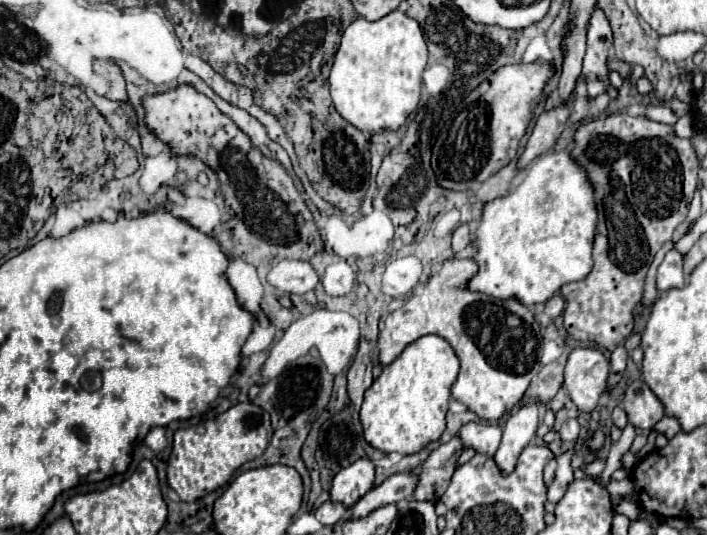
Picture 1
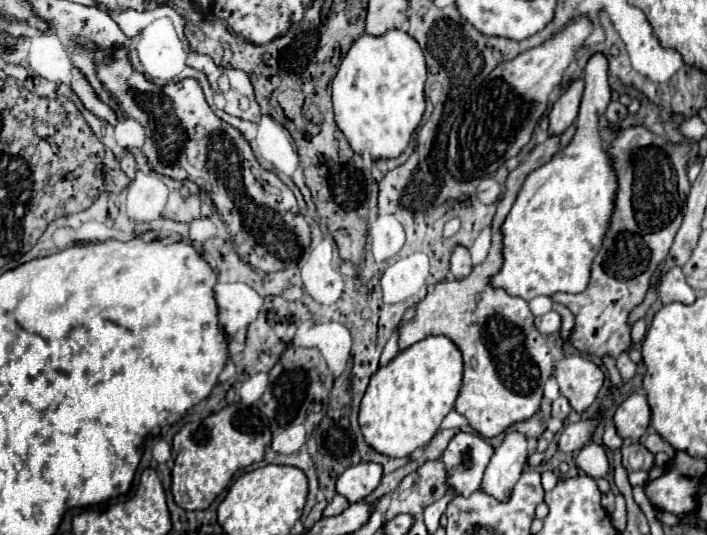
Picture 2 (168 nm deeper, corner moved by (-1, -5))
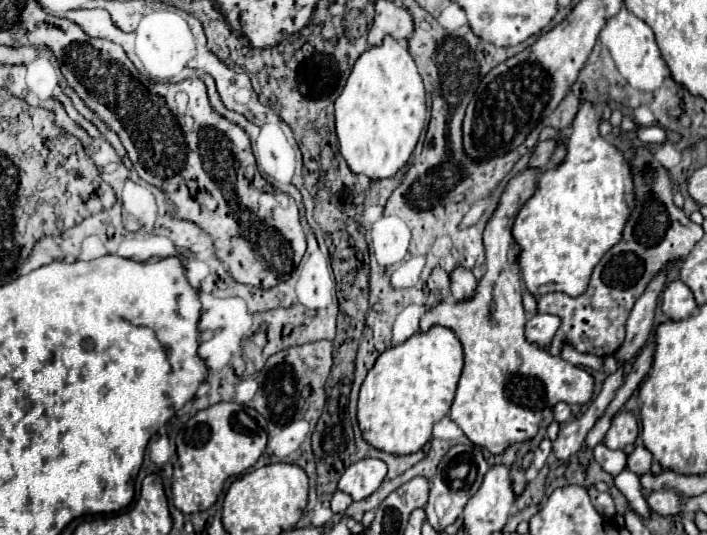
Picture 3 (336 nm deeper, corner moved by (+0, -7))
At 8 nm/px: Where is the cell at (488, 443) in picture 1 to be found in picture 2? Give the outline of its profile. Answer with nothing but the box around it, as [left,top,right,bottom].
[441,432,493,496]

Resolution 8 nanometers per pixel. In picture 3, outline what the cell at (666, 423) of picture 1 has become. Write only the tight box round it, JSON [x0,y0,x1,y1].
[626,444,652,476]

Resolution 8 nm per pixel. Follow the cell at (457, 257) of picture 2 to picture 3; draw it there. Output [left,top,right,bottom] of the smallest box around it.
[452,268,476,302]

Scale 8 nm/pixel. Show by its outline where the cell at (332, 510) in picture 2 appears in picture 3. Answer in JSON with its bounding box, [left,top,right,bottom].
[332,490,352,514]

